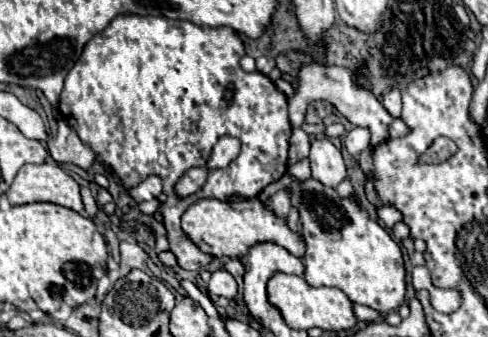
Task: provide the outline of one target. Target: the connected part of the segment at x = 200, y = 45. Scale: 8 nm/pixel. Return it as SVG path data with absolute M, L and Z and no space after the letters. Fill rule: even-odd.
M117 16L101 34L89 40L83 54L65 78L65 88L59 98L59 112L65 122L77 132L81 142L91 146L95 158L111 166L119 182L125 188L137 186L149 174L163 178L163 192L167 194L161 206L163 226L171 234L171 252L177 264L185 270L199 270L211 262L211 256L203 254L179 228L181 214L199 198L227 200L233 194L257 196L267 184L279 180L287 172L287 148L291 136L291 124L287 118L287 98L275 88L275 84L261 72L245 72L239 66L239 58L245 54L241 36L233 28L201 28L189 20L171 20L165 16ZM227 86L233 86L233 98L227 102ZM229 134L241 140L241 154L227 168L207 172L203 188L187 198L175 194L177 180L195 166L205 166L219 136Z

